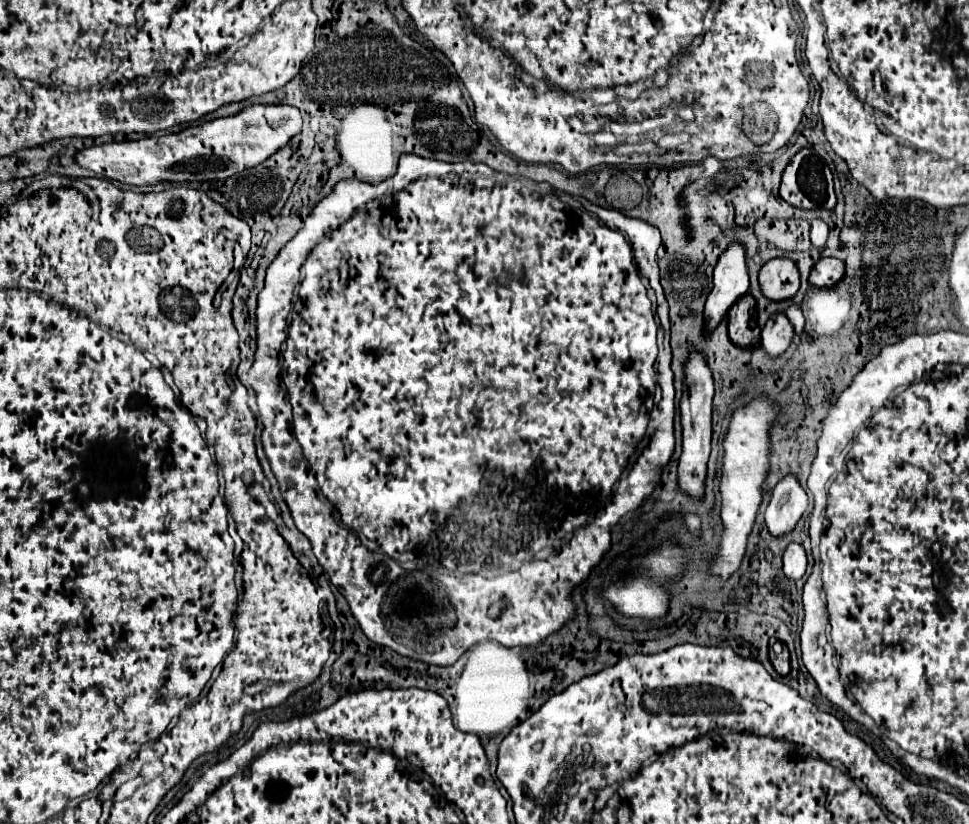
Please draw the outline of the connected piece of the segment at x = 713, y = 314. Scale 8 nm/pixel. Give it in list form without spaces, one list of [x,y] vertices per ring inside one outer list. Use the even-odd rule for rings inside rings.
[[[733,241],[713,271],[713,289],[705,305],[705,333],[713,331],[723,319],[729,307],[749,291],[749,269],[745,263],[745,245]]]

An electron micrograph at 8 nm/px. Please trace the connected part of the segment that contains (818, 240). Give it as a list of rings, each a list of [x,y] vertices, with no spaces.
[[[813,219],[811,221],[811,243],[821,249],[825,247],[825,241],[827,241],[827,235],[829,235],[829,227],[823,219]]]

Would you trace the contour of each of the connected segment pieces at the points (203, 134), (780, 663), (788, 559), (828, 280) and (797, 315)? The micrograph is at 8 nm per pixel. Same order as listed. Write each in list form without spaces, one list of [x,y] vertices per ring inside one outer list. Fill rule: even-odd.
[[[251,105],[231,117],[205,121],[197,127],[169,133],[163,137],[145,137],[139,141],[105,143],[77,153],[77,163],[97,177],[115,179],[125,185],[155,185],[159,181],[211,181],[227,179],[249,167],[263,163],[277,149],[285,147],[301,131],[301,113],[289,105]]]
[[[773,641],[769,645],[769,659],[779,675],[789,673],[789,651],[787,651],[787,645],[783,641]]]
[[[791,543],[783,555],[783,573],[791,581],[799,581],[807,569],[807,555],[799,543]]]
[[[821,257],[811,269],[809,283],[815,287],[833,287],[843,279],[843,273],[845,273],[845,263],[841,259]]]
[[[789,305],[785,313],[787,313],[789,321],[795,325],[795,333],[799,335],[799,333],[803,331],[803,325],[805,325],[805,319],[803,319],[803,313],[801,313],[801,307],[799,307],[799,305]]]

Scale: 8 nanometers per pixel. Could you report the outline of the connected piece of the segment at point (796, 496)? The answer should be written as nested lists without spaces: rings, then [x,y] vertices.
[[[787,475],[773,489],[773,497],[765,509],[765,523],[773,537],[781,539],[791,533],[807,511],[807,493],[795,475]]]

